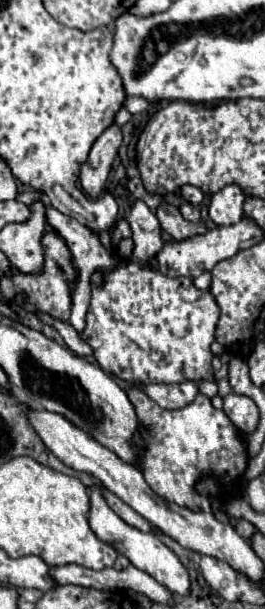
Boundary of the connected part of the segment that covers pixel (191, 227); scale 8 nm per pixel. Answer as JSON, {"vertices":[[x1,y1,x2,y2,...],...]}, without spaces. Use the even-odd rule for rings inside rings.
{"vertices":[[162,202,156,210,156,218,162,226,164,232,168,232,174,240,184,240,184,238,190,238,194,234,202,234,206,232,204,226,200,226,198,222,186,222,180,214,180,210,168,202]]}

